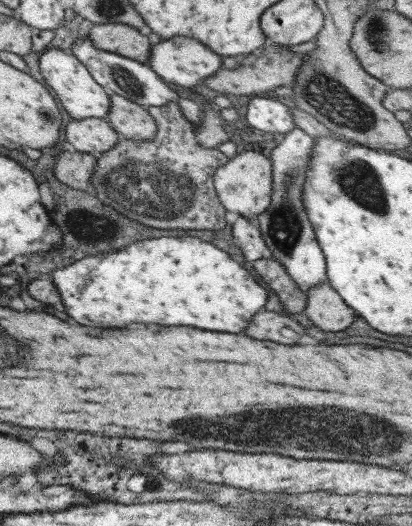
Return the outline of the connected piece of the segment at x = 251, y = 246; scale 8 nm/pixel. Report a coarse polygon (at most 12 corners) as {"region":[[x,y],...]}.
{"region":[[255,219],[232,225],[236,244],[249,262],[272,257]]}

